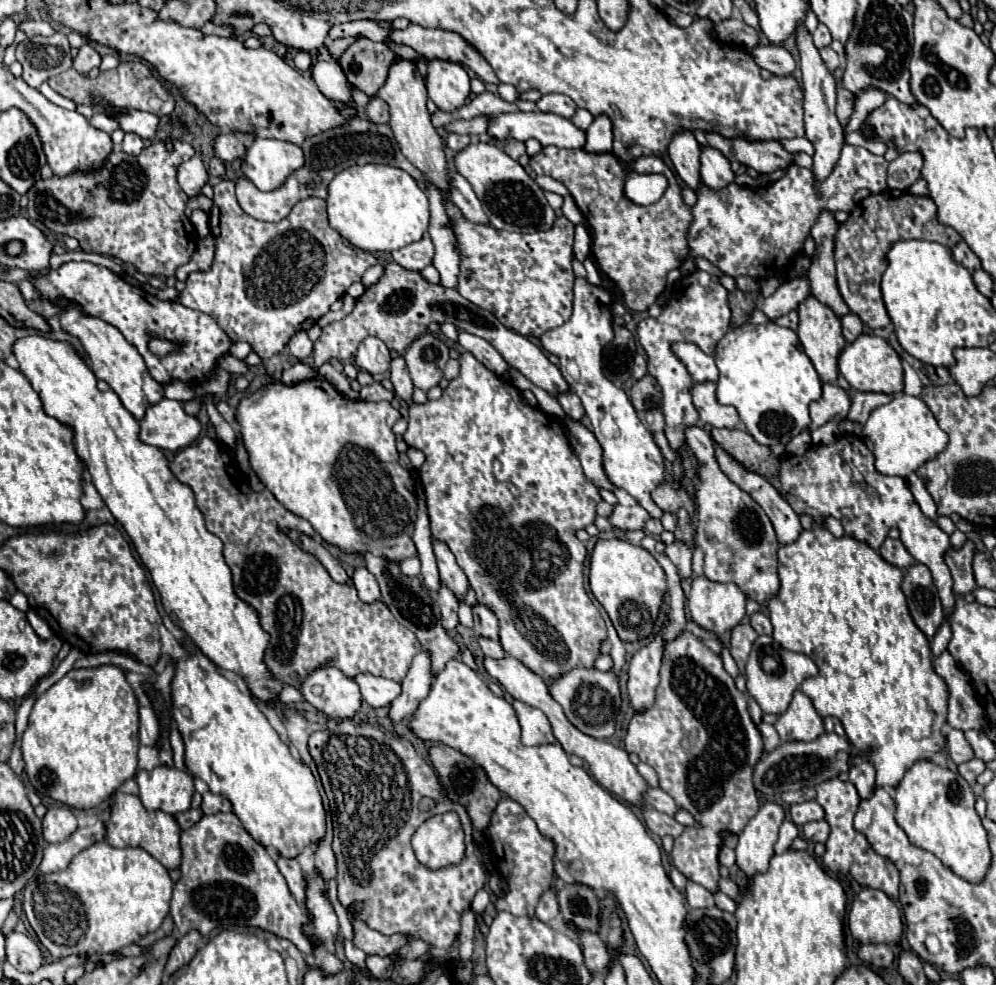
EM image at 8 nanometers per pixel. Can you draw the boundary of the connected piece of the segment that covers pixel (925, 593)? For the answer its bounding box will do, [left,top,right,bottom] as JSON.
[902,562,944,638]

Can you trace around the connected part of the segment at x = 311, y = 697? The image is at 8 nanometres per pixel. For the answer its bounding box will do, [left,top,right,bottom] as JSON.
[302,668,360,720]

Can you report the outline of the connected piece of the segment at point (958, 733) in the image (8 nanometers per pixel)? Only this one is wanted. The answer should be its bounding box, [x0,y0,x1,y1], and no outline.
[948,730,974,764]

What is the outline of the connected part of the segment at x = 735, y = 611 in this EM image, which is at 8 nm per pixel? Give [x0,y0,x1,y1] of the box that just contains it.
[688,576,746,636]

